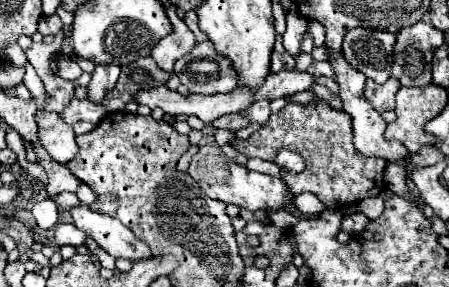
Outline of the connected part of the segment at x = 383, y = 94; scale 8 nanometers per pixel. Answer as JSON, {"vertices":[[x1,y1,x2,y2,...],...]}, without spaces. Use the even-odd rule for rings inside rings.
{"vertices":[[390,77,384,85,378,85,372,79,368,79,364,87,364,97,378,113,384,113,388,109,394,109,394,95,398,89,400,89,400,83,394,77]]}

